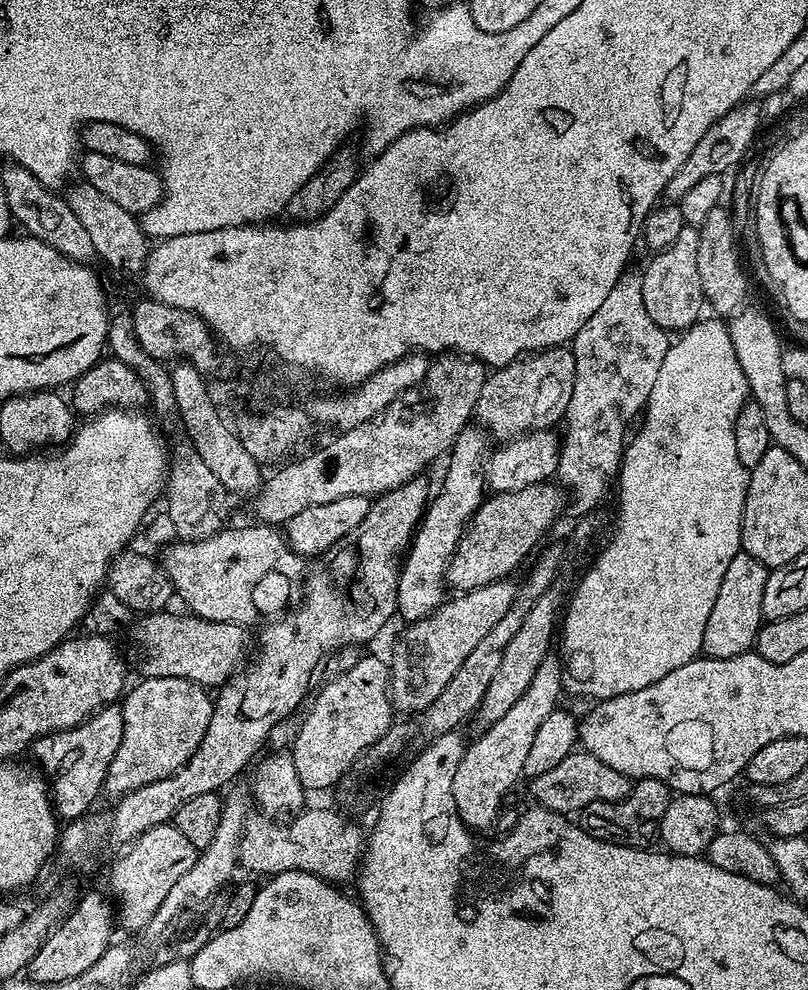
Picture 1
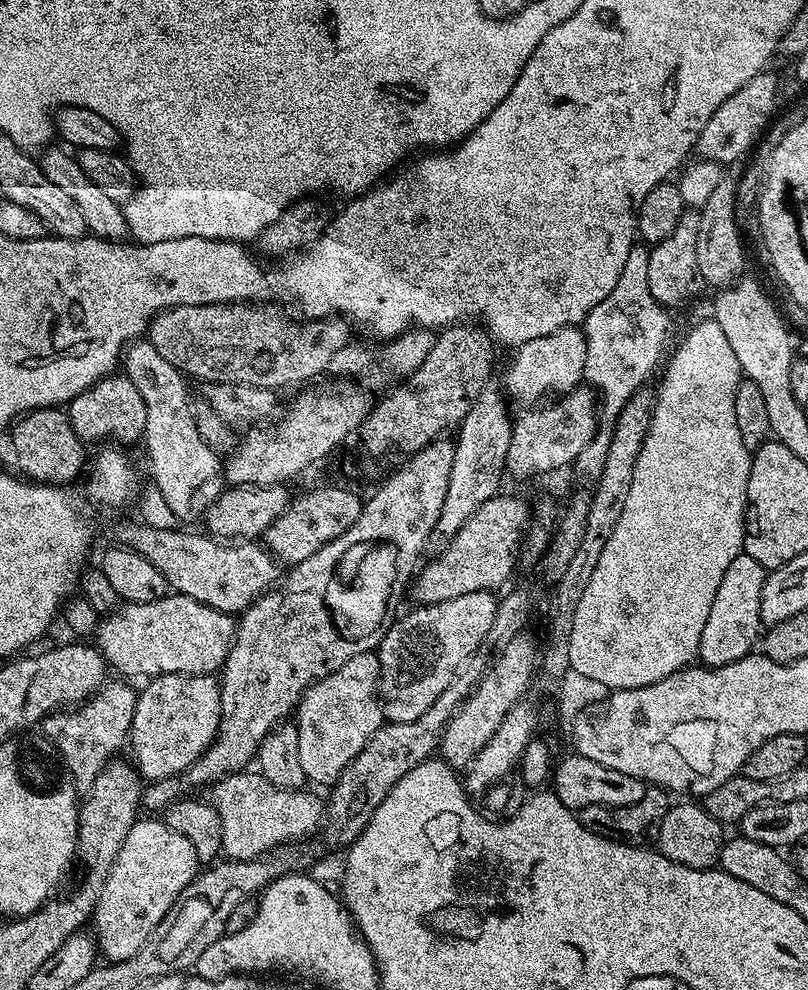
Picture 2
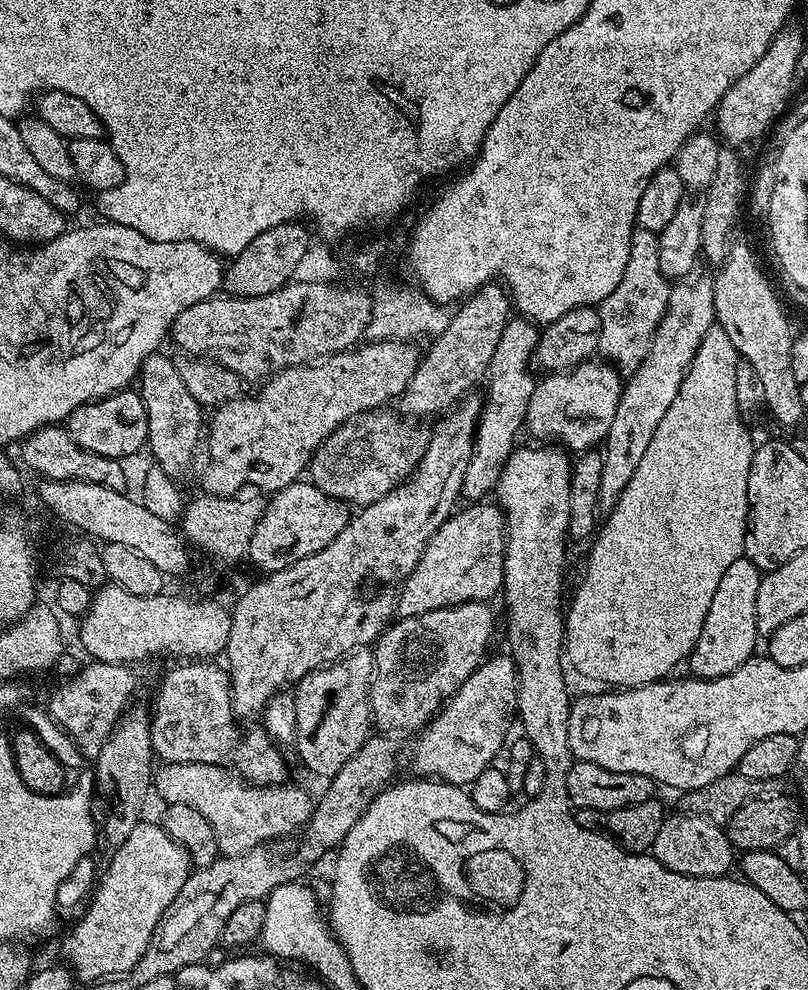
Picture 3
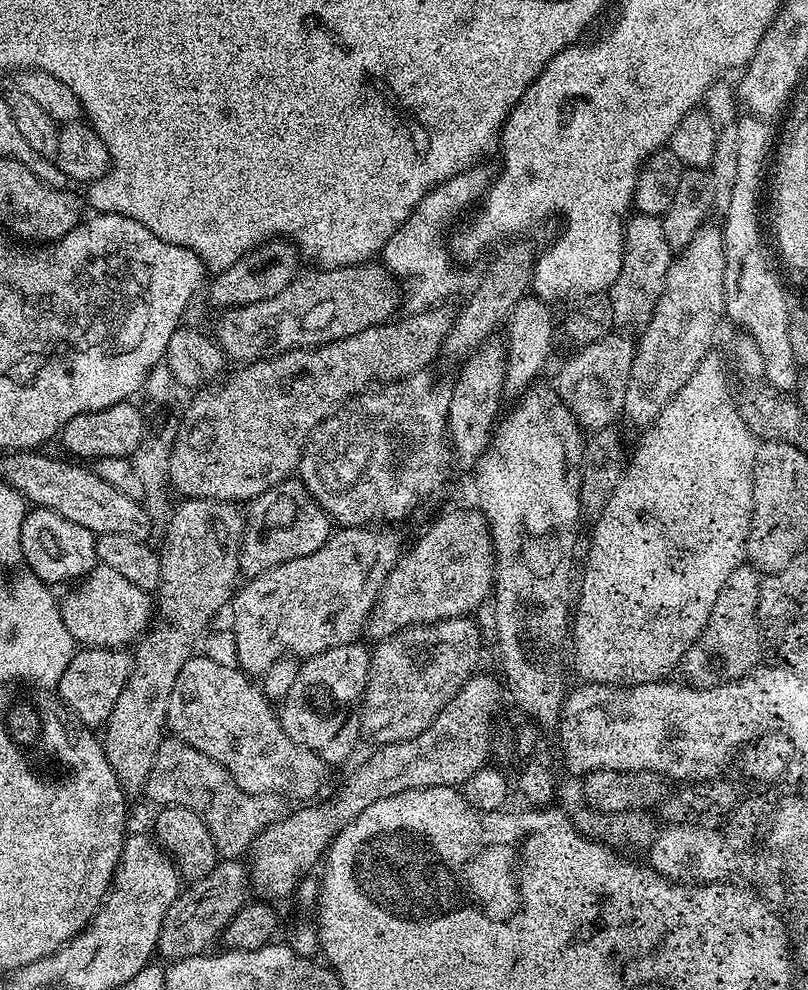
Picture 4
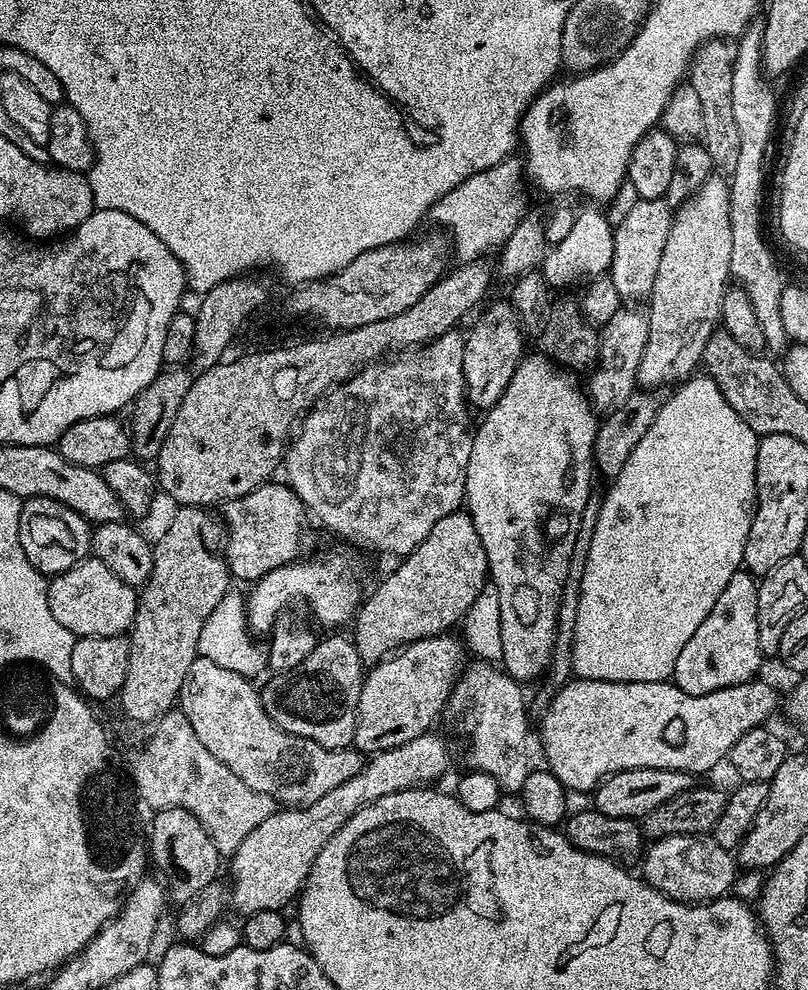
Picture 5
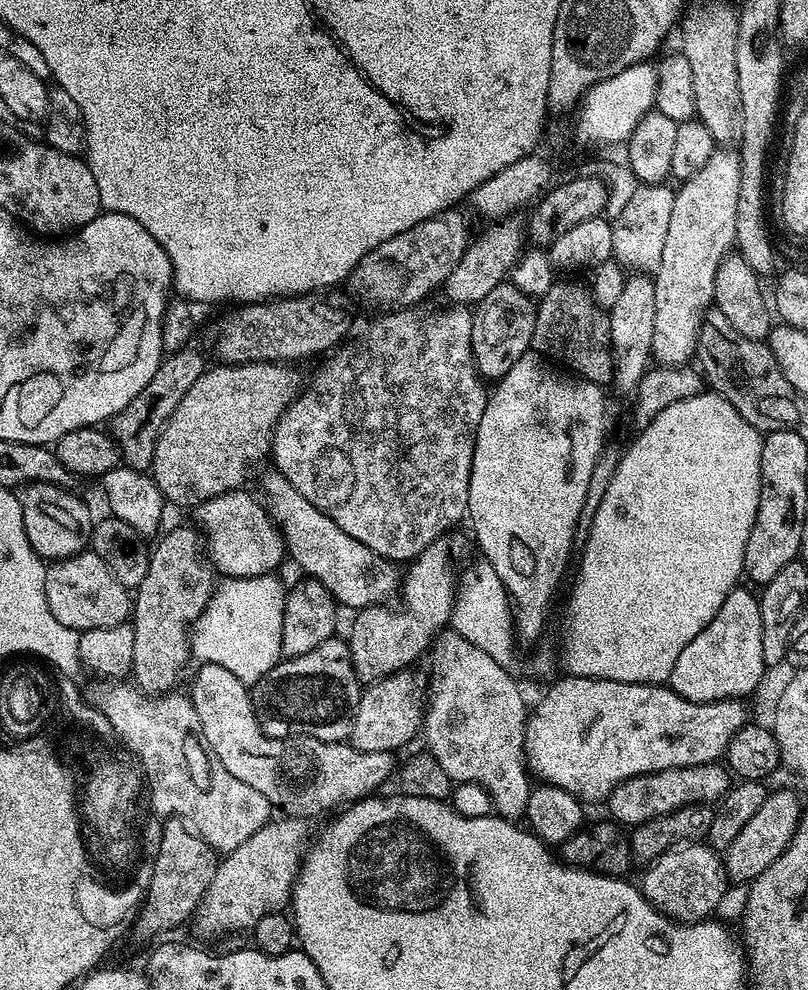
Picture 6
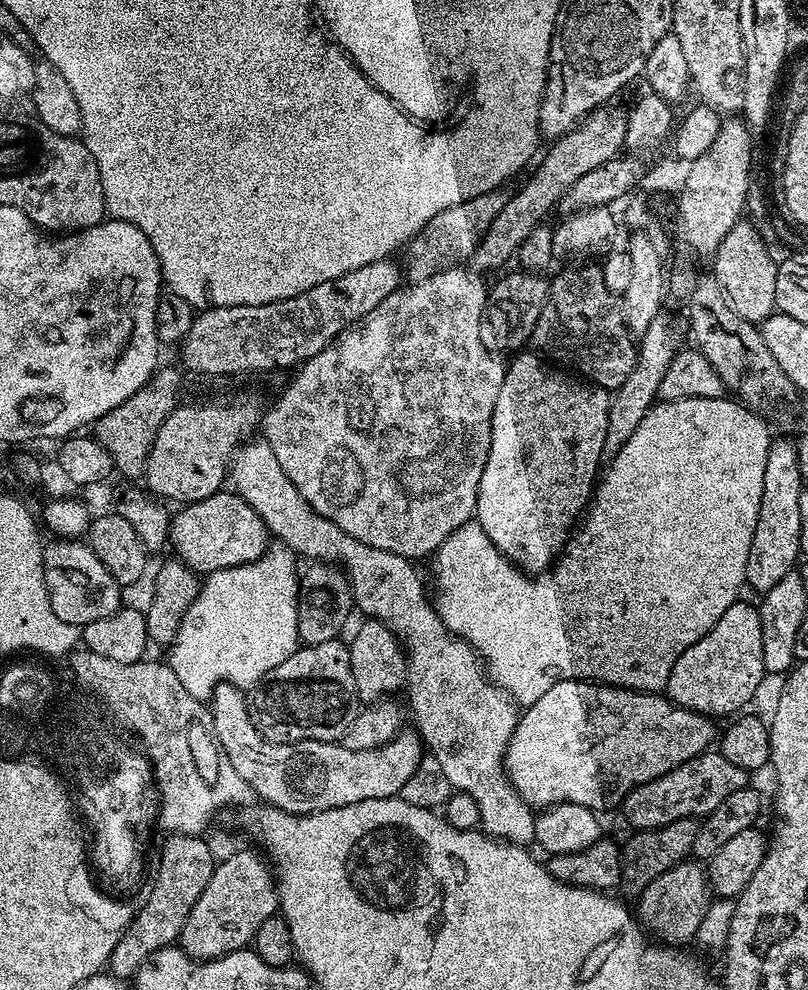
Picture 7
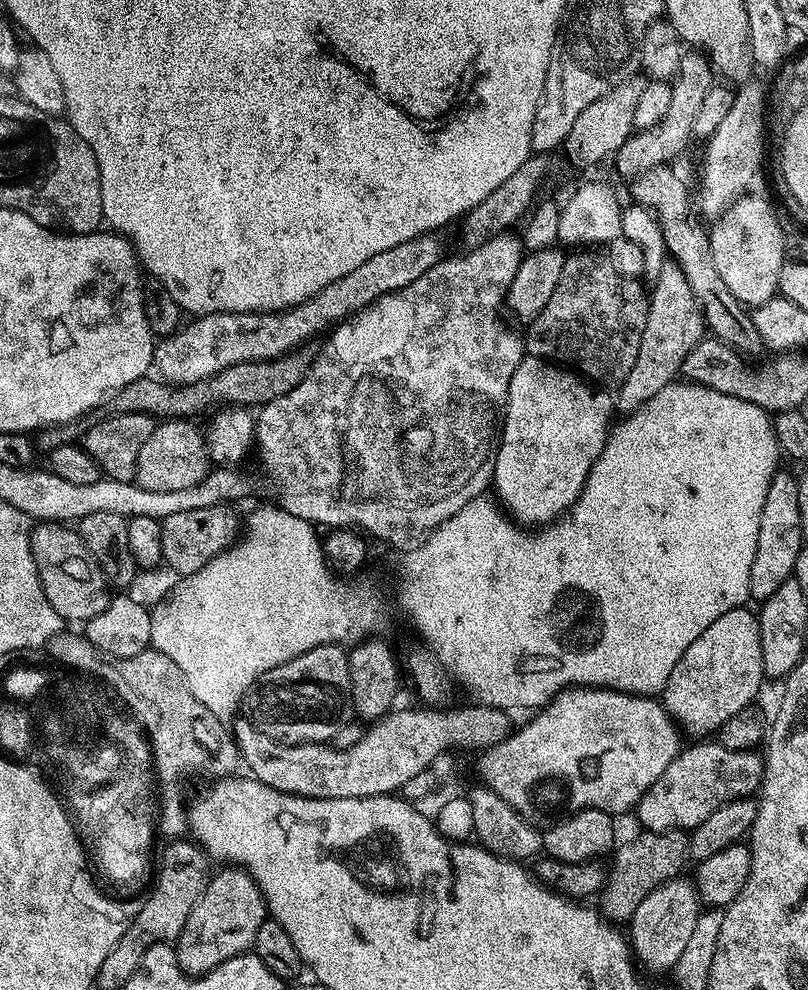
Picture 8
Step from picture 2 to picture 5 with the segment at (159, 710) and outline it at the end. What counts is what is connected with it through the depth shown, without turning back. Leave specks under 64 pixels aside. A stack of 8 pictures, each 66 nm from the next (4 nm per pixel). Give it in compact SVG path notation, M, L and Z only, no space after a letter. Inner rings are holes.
M197 655L196 661L186 670L186 678L182 682L182 690L178 701L178 710L194 728L198 742L222 762L230 774L238 774L250 790L261 792L269 796L277 805L290 808L305 808L308 804L318 802L318 798L326 798L330 790L342 786L342 782L350 782L354 774L358 774L364 767L366 760L356 748L327 748L310 738L302 738L282 730L266 714L260 701L260 694L255 684L249 677L234 674L234 670L226 670L226 666L218 666L218 662L210 662L210 658Z

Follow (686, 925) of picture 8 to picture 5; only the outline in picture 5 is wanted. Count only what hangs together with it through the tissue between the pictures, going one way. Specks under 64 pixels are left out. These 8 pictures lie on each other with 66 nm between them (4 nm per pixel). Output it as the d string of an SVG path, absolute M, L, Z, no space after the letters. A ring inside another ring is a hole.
M701 834L699 836L664 836L660 840L653 840L647 845L642 857L644 864L643 879L648 881L652 888L658 889L663 896L672 900L680 900L683 904L693 902L707 902L717 900L720 896L729 895L732 891L732 883L738 873L738 864L733 853L729 849L718 846L711 835Z

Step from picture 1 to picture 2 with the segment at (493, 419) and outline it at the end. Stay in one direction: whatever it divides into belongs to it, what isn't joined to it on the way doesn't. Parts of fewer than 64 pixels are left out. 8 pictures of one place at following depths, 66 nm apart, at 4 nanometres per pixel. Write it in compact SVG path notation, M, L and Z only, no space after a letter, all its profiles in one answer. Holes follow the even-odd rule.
M580 326L554 330L554 334L542 334L542 338L530 338L530 342L519 345L513 351L516 353L504 372L502 388L507 399L524 404L520 406L536 406L553 394L571 392L584 380L586 350L587 340L584 337L584 329Z

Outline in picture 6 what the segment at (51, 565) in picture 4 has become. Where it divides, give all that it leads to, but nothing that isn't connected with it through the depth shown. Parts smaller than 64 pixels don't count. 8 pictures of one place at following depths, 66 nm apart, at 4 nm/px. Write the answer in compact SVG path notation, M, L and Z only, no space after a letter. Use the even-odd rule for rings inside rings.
M33 482L27 485L26 494L20 496L22 526L26 526L26 538L30 546L45 562L65 560L77 556L89 547L92 539L94 515L67 487L59 484Z

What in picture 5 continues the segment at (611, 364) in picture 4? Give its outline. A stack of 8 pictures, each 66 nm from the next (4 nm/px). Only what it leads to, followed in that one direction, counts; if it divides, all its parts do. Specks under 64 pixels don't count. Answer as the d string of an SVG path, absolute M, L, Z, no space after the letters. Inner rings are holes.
M621 306L599 329L600 355L591 369L592 377L588 380L586 395L592 402L593 409L607 414L613 408L622 406L630 394L637 391L638 366L642 362L642 352L646 350L648 337L648 318L643 311Z

